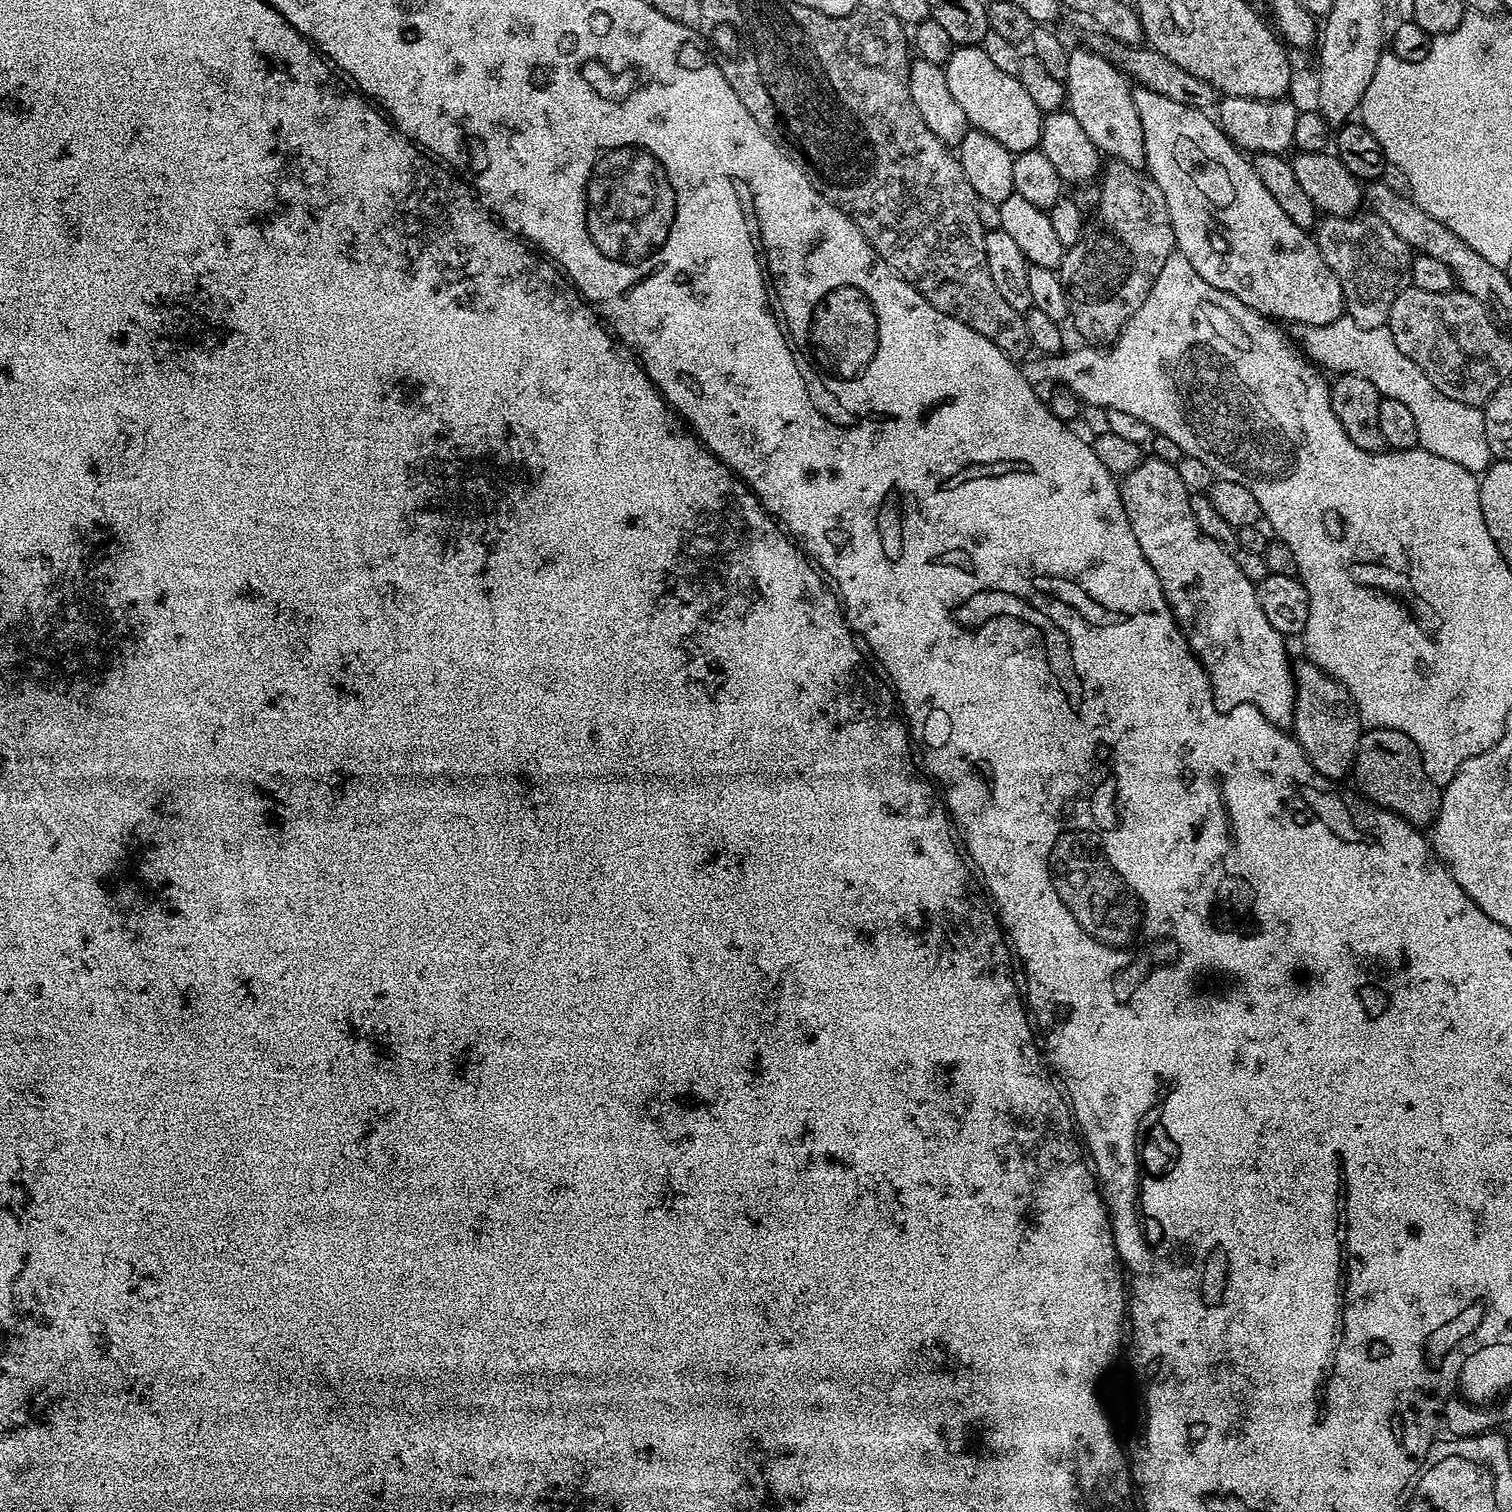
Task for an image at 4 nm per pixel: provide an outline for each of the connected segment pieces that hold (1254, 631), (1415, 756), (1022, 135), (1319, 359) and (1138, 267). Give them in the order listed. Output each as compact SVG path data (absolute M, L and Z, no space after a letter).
M1148 458L1141 462L1134 471L1123 477L1120 484L1120 497L1126 510L1126 518L1130 518L1130 530L1134 530L1134 538L1138 538L1138 546L1142 546L1142 554L1146 554L1146 562L1150 562L1150 566L1154 566L1154 574L1158 574L1158 582L1162 582L1164 596L1168 599L1168 605L1171 606L1172 613L1176 615L1180 627L1187 635L1188 645L1192 647L1197 660L1203 664L1204 671L1210 677L1211 703L1217 704L1220 710L1238 708L1241 704L1253 704L1255 708L1262 710L1276 727L1287 729L1291 725L1292 715L1296 712L1296 677L1294 667L1292 668L1291 662L1288 661L1288 648L1284 645L1287 644L1285 637L1281 636L1278 630L1274 630L1274 626L1270 626L1270 622L1266 622L1266 614L1262 614L1262 606L1258 606L1256 584L1250 578L1246 578L1246 574L1242 574L1242 570L1236 565L1235 555L1218 542L1214 542L1214 538L1202 534L1202 530L1194 518L1194 510L1190 510L1190 489L1184 485L1184 480L1180 477L1180 470L1177 465Z
M1368 728L1358 742L1354 776L1360 779L1363 795L1377 808L1385 808L1421 830L1427 829L1427 824L1428 827L1435 825L1442 792L1424 775L1424 759L1416 743L1406 734L1389 728Z
M953 47L943 70L946 82L950 86L950 94L954 94L958 106L966 110L968 123L975 131L990 134L990 138L1002 142L1002 146L1006 146L1006 150L1014 154L1029 152L1039 145L1044 116L1038 110L1038 106L1034 106L1030 94L1026 94L1026 86L1022 86L1020 77L998 70L998 66L990 62L990 57L984 52L983 47Z
M1341 318L1326 326L1302 324L1295 329L1295 332L1297 336L1295 339L1298 341L1303 355L1313 365L1319 366L1321 369L1333 368L1336 374L1365 376L1379 390L1381 397L1397 400L1402 402L1402 406L1408 407L1410 414L1414 414L1419 447L1424 451L1438 454L1438 458L1450 458L1450 462L1458 462L1458 466L1477 474L1483 474L1488 465L1492 463L1494 457L1486 442L1486 422L1483 411L1479 407L1451 400L1446 394L1442 394L1442 390L1438 390L1434 386L1434 382L1430 382L1430 378L1426 378L1426 374L1422 374L1418 365L1410 362L1410 358L1406 358L1406 354L1402 354L1402 350L1398 350L1392 345L1391 339L1383 331L1360 328L1357 324L1353 324L1351 319Z
M1129 164L1109 165L1103 169L1099 181L1100 201L1096 213L1093 216L1091 213L1085 223L1082 238L1065 251L1058 269L1068 295L1070 324L1088 339L1085 341L1096 346L1115 341L1150 294L1152 281L1166 258L1177 251L1166 198L1151 176Z

